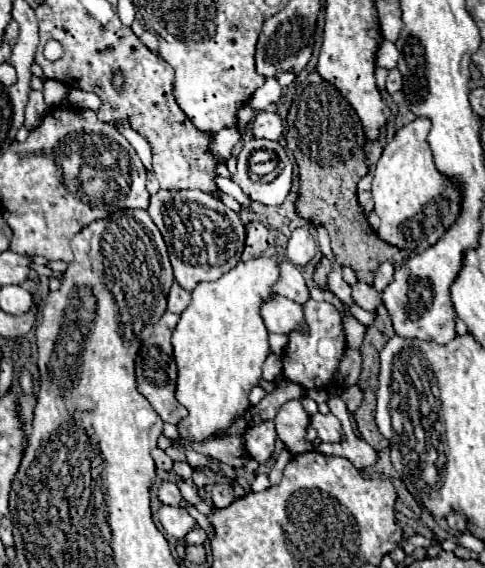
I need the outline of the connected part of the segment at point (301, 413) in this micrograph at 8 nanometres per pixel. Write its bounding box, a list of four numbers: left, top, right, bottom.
[273,399,313,455]

